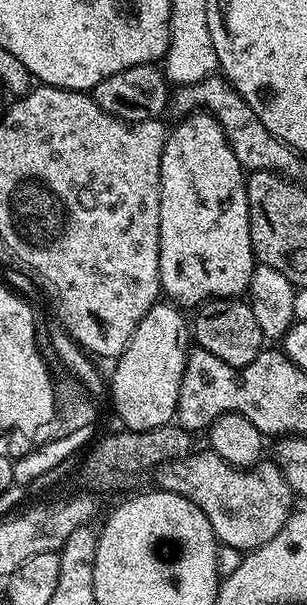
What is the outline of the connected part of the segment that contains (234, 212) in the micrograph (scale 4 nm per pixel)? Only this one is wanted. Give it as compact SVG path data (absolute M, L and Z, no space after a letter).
M203 110L193 111L185 115L176 125L171 125L170 131L164 137L164 149L162 150L162 170L160 171L160 257L158 258L158 270L160 271L160 286L163 295L171 303L177 306L192 304L199 306L205 300L215 300L218 296L243 297L250 286L251 274L258 265L258 261L252 254L250 242L250 218L248 217L248 203L246 202L246 170L234 158L234 152L230 150L230 144L220 124L209 112Z

